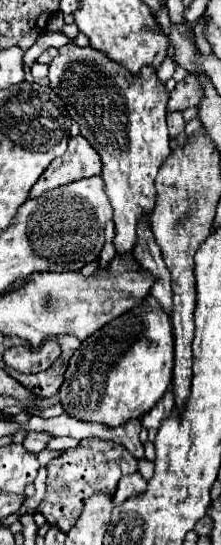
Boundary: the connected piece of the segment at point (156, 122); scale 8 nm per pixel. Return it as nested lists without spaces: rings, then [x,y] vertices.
[[[75,43],[63,45],[59,49],[57,57],[49,65],[49,81],[51,81],[51,89],[63,99],[71,119],[79,123],[81,135],[101,155],[101,163],[103,163],[101,177],[105,181],[107,197],[113,205],[115,251],[117,255],[133,253],[133,247],[137,243],[137,225],[143,217],[151,217],[155,207],[155,185],[153,185],[155,177],[159,173],[161,163],[171,153],[167,123],[165,123],[167,89],[163,83],[159,83],[153,69],[141,69],[141,75],[129,75],[129,71],[117,67],[117,63],[109,63],[109,59],[105,59],[105,55],[101,55],[99,51],[93,51],[93,47],[77,47]]]

